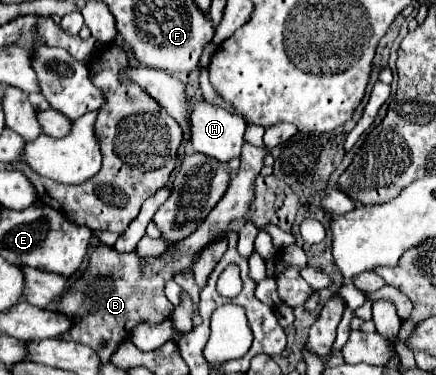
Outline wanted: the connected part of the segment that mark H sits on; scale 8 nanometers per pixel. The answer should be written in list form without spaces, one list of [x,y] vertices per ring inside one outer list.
[[[195,97],[191,103],[191,149],[199,151],[199,153],[207,153],[209,157],[215,157],[223,163],[229,163],[233,157],[241,155],[241,147],[243,147],[243,133],[245,133],[245,121],[241,117],[237,117],[235,113],[229,113],[227,109],[213,105],[205,99]]]

